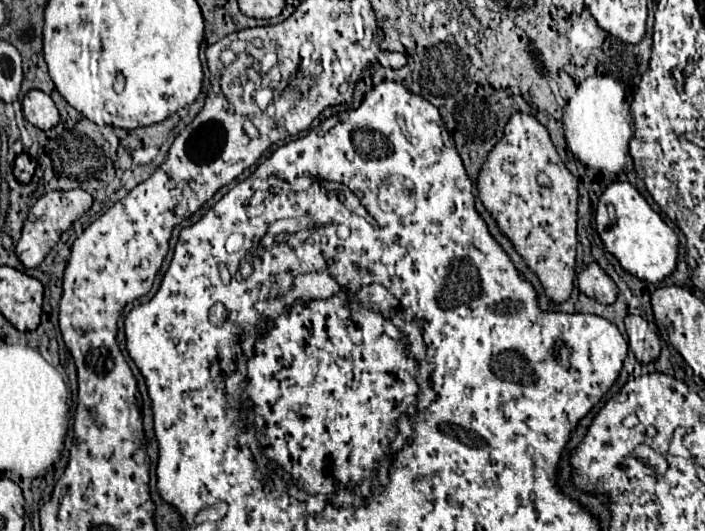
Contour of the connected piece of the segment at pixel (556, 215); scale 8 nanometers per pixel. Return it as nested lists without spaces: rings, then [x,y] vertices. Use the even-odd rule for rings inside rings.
[[[520,111],[510,115],[502,139],[480,169],[478,197],[500,233],[510,239],[528,269],[536,273],[548,299],[564,303],[574,287],[578,183],[558,157],[546,127],[536,117]],[[540,173],[548,177],[548,187],[538,183]]]

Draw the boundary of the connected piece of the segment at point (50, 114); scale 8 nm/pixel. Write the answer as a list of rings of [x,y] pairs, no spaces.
[[[36,89],[28,91],[22,101],[22,107],[24,107],[26,121],[30,121],[38,129],[52,129],[60,121],[54,101],[50,99],[50,95],[42,91],[36,91]]]

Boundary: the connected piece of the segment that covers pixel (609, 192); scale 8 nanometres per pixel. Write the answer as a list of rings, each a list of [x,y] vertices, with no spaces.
[[[612,183],[602,193],[596,209],[596,231],[604,247],[618,259],[624,271],[646,281],[660,283],[676,269],[678,235],[664,219],[646,203],[646,199],[630,183]]]

